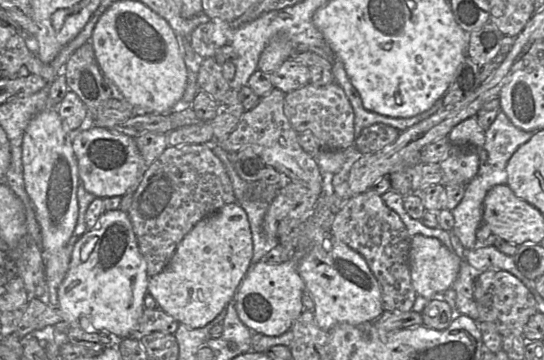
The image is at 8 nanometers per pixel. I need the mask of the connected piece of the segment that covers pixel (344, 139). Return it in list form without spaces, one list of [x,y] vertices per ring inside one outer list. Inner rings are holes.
[[[335,81],[318,87],[310,83],[285,94],[285,114],[298,132],[310,131],[318,138],[323,149],[346,149],[354,145],[354,111],[344,90]]]

